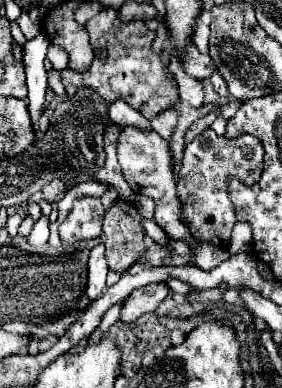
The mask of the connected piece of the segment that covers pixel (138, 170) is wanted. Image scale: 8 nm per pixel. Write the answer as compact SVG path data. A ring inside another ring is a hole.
M125 126L119 134L119 142L117 142L117 154L119 154L119 164L123 168L123 176L127 180L127 184L131 186L131 190L135 194L143 194L155 200L157 208L155 208L155 222L167 232L167 236L171 236L173 240L181 240L187 244L193 264L197 264L203 270L211 270L215 266L219 266L223 260L229 258L229 252L213 246L209 242L197 242L197 238L193 238L191 228L187 226L187 222L183 222L181 216L181 200L177 196L177 176L173 172L173 154L169 150L169 142L165 138L161 138L157 132L149 130L143 132L135 126Z

